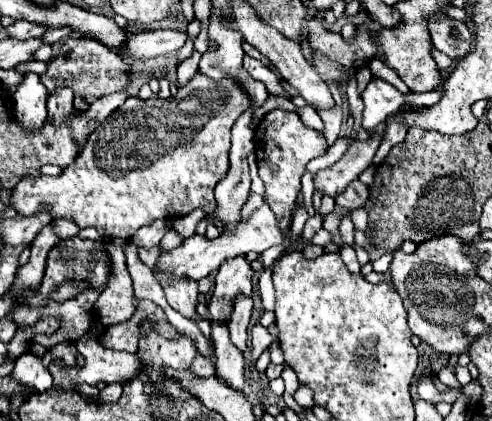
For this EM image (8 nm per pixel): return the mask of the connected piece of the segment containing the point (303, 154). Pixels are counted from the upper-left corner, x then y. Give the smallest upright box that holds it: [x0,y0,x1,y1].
[256,109,326,227]

